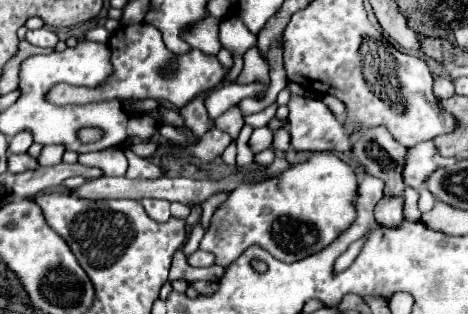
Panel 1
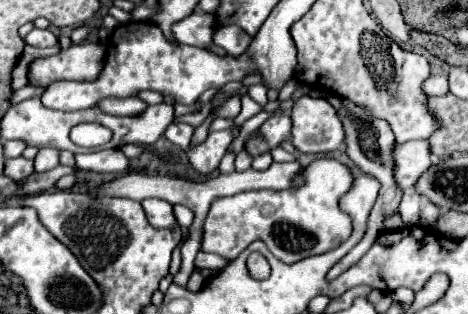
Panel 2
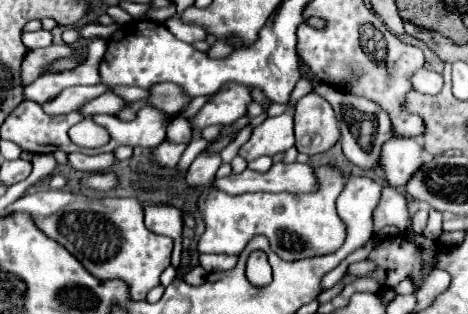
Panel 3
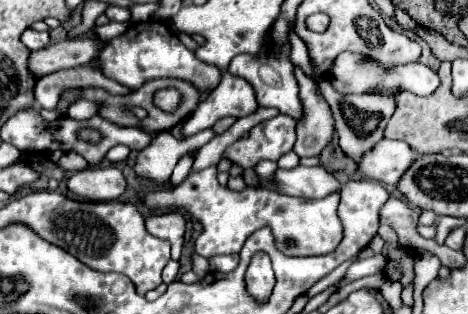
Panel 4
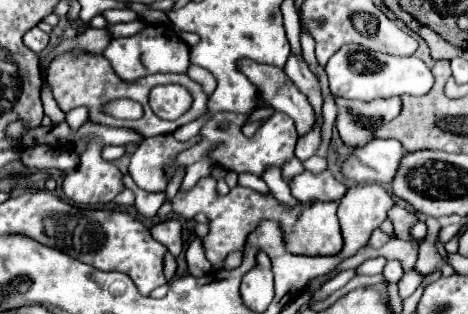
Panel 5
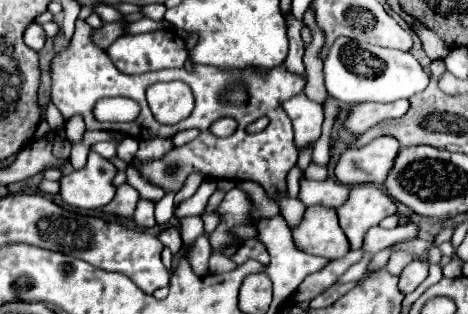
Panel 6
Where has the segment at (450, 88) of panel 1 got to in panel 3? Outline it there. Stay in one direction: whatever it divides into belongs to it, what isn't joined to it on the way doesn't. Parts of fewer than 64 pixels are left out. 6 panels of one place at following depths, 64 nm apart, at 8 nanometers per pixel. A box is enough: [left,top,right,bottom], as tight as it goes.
[412,68,444,94]

